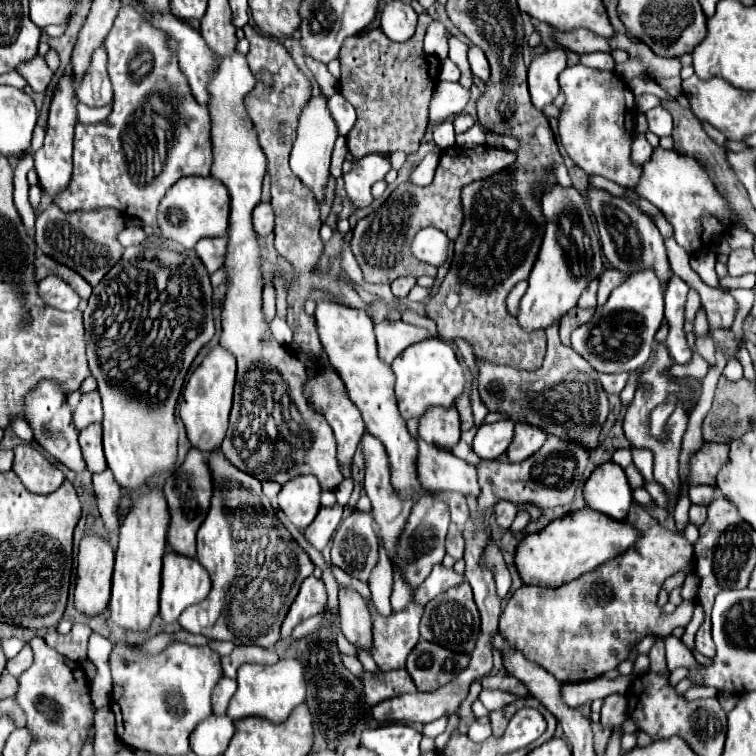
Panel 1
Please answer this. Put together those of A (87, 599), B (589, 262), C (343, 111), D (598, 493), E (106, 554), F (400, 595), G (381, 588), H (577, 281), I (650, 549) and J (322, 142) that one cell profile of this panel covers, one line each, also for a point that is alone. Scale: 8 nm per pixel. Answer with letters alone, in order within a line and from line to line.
A E
B H
C
D
F
G
I
J

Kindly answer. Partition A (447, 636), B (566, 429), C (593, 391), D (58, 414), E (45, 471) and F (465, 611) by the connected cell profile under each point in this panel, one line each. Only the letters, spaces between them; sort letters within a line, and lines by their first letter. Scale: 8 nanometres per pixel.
A F
B C
D
E

